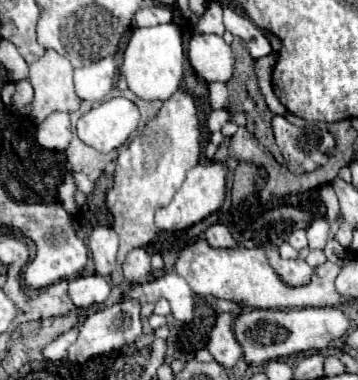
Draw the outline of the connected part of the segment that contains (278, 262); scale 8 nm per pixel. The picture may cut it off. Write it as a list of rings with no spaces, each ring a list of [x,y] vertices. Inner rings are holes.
[[[272,248],[268,252],[268,260],[270,266],[282,276],[282,280],[286,280],[288,284],[306,284],[306,280],[310,280],[312,276],[312,268],[304,262],[304,260],[284,260],[278,252],[278,248]]]

